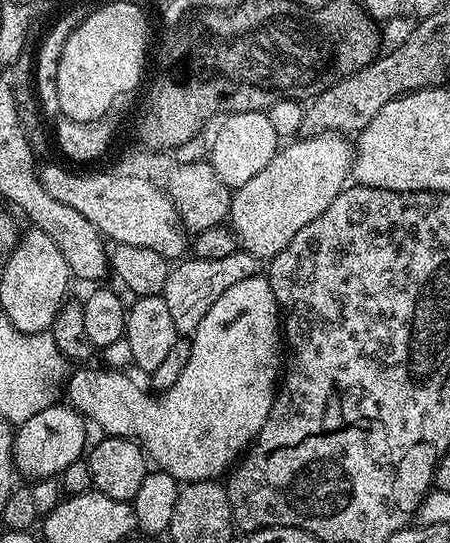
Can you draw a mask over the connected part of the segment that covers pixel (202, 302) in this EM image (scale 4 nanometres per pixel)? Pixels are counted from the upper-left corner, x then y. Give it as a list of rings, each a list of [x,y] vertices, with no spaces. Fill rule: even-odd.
[[[241,249],[234,251],[228,257],[220,257],[220,261],[186,257],[175,262],[168,273],[168,281],[164,281],[161,296],[164,305],[168,305],[172,325],[176,325],[179,336],[193,336],[204,313],[208,313],[208,309],[212,309],[212,305],[220,301],[220,297],[227,289],[232,289],[232,285],[259,274],[259,271],[260,260],[252,253]]]

